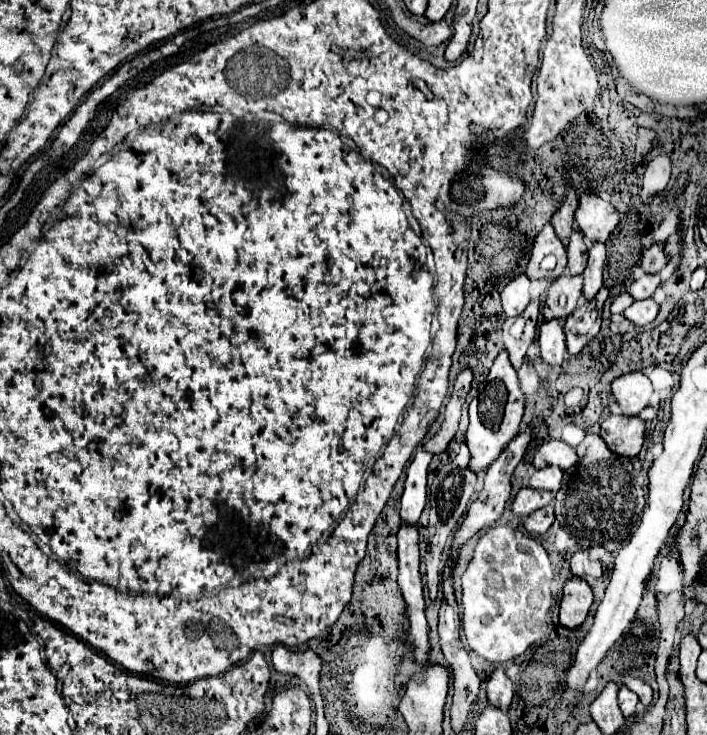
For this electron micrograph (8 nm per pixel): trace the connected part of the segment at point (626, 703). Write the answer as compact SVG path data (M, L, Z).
M621 687L619 689L619 707L623 711L625 717L631 717L635 713L635 707L637 707L637 695L633 691L629 691L627 687Z

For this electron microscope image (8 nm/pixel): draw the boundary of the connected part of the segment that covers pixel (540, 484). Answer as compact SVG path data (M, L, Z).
M543 467L531 475L529 485L535 489L557 493L559 485L561 485L561 477L563 477L563 471L559 467Z

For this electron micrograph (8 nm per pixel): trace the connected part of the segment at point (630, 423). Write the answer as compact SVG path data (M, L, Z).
M609 415L601 423L599 435L605 439L607 447L613 453L623 457L635 457L643 447L645 421L629 415Z

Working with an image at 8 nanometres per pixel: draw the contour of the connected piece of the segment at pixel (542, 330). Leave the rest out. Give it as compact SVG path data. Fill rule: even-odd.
M551 319L545 321L539 327L539 347L541 347L541 357L549 365L561 365L567 347L565 347L565 331L563 331L563 321L561 319Z

